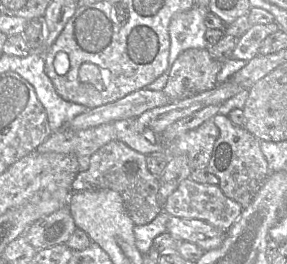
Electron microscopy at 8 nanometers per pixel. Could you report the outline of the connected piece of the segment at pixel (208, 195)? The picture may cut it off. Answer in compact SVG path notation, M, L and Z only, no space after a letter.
M183 180L164 205L172 217L198 219L227 232L240 217L243 208L226 197L215 185Z

